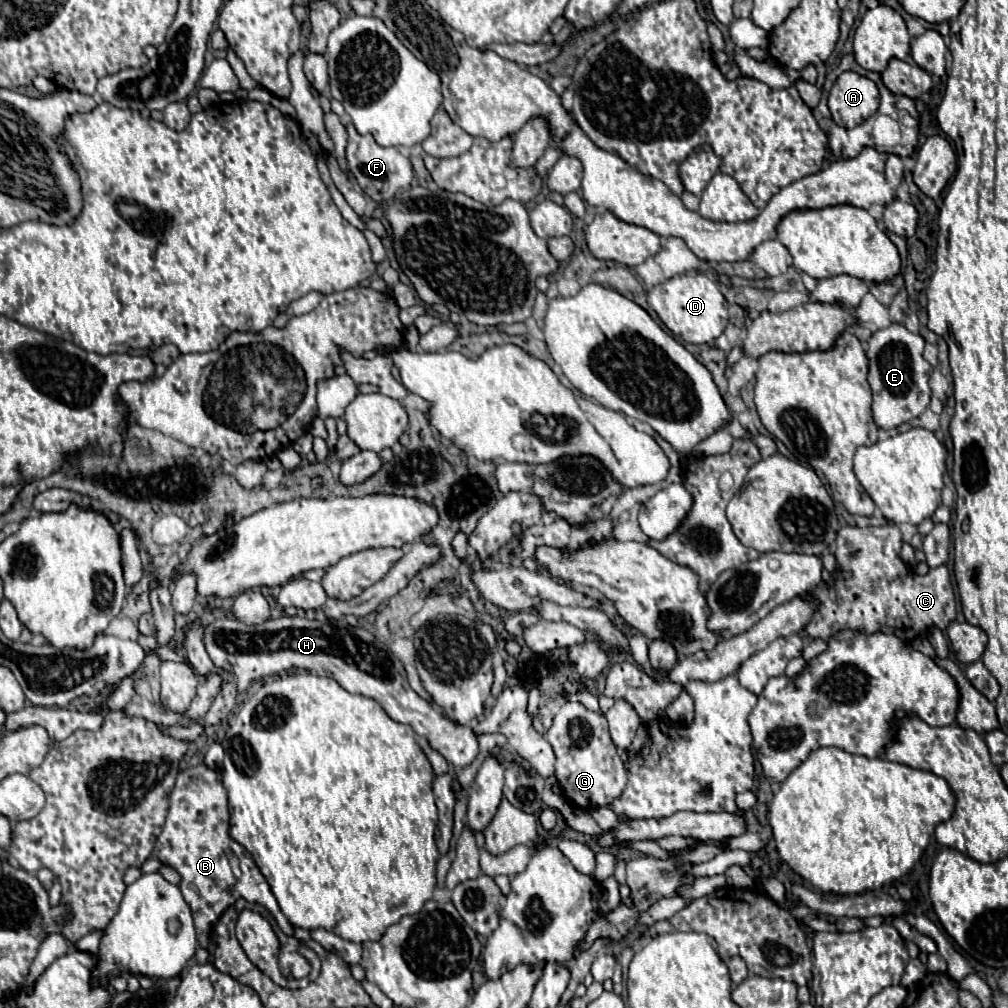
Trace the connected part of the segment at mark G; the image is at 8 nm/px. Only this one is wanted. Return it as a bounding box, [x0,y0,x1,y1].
[546,701,628,811]

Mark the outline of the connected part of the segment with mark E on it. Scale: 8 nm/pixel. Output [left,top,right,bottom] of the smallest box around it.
[868,323,934,429]

